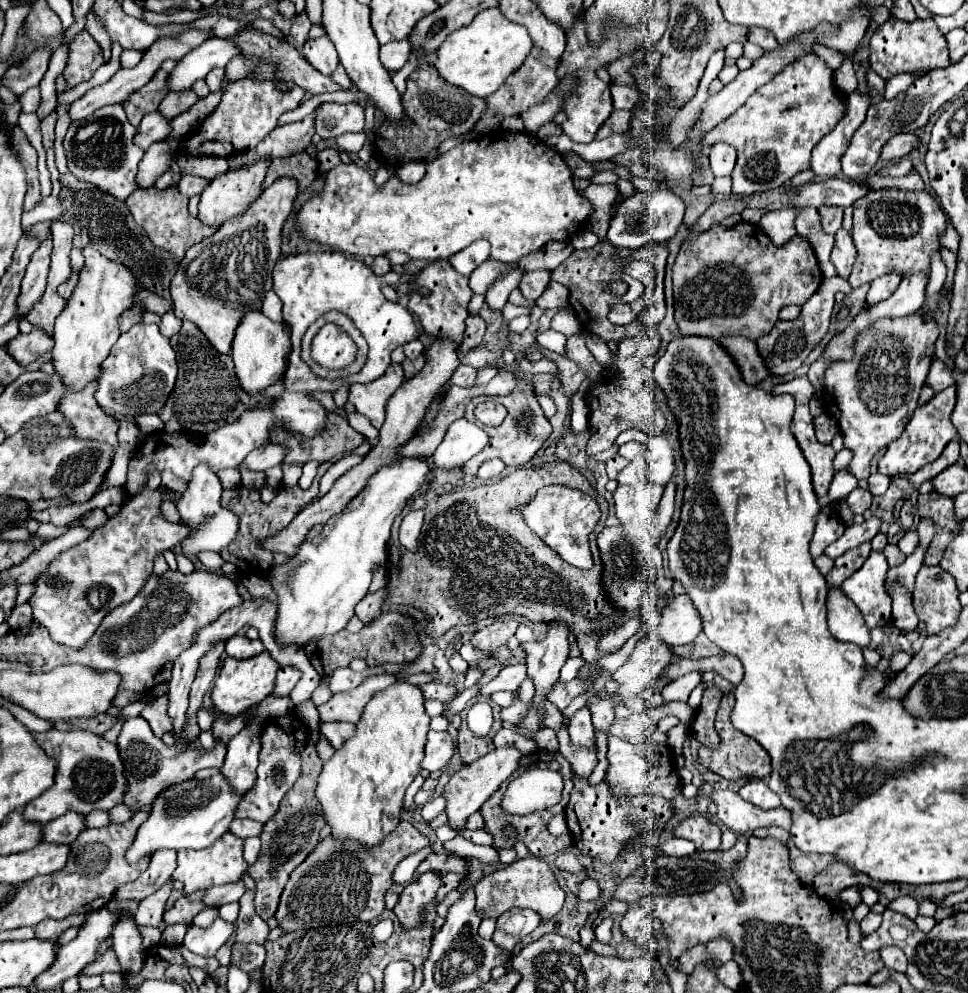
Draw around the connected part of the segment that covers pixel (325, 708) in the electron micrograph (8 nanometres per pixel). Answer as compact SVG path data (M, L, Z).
M394 675L368 677L356 689L332 695L332 699L328 703L318 707L320 719L322 721L350 721L350 723L358 723L360 715L364 713L364 707L372 699L372 695L376 695L376 691L386 689L390 683L394 683Z

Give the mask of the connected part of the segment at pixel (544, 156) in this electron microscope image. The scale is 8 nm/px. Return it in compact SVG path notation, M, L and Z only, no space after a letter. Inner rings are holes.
M500 129L500 139L498 133L492 131L468 143L460 143L434 159L428 163L426 175L414 185L404 185L398 177L392 177L386 185L378 187L366 169L356 163L340 163L327 173L322 193L302 205L296 221L306 239L358 257L378 257L388 251L402 251L410 255L410 259L436 261L448 259L478 239L486 239L492 245L490 259L506 265L486 291L488 307L500 311L506 305L510 291L520 285L524 275L524 271L518 269L520 259L536 253L550 241L568 241L570 235L578 231L578 225L586 223L592 211L592 203L572 185L572 173L558 151L546 147L534 135Z

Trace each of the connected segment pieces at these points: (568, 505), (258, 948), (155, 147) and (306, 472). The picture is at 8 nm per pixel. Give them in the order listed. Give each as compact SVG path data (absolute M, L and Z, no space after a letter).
M550 485L550 487L540 489L534 495L534 499L530 499L528 503L512 507L512 511L520 511L526 525L544 543L548 543L548 547L552 547L564 561L580 569L592 567L589 535L600 520L600 508L591 496L582 491L576 491L576 489Z
M234 943L232 945L232 963L230 965L236 965L240 967L242 971L246 971L248 975L262 969L262 963L264 963L264 947L260 943Z
M166 141L155 142L144 154L144 159L140 161L138 169L138 185L140 187L150 187L158 175L168 171L168 165L172 161L174 153L170 150Z
M310 461L306 463L303 468L302 468L302 476L298 481L298 485L302 489L307 489L310 487L312 484L312 481L317 475L317 467L318 467L318 462L316 461Z

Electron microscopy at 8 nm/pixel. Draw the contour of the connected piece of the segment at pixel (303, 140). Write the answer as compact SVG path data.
M316 111L310 113L308 117L304 117L298 123L290 123L284 127L276 127L272 133L268 133L254 149L230 155L228 165L230 169L242 167L244 163L254 161L256 157L288 157L296 151L304 151L314 135L314 121L316 121Z

